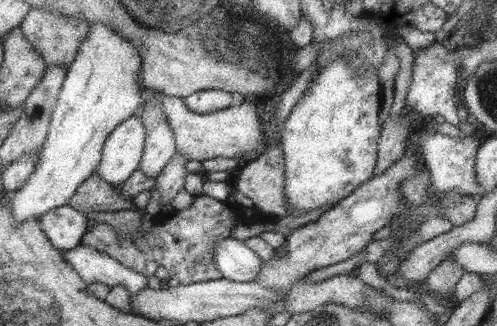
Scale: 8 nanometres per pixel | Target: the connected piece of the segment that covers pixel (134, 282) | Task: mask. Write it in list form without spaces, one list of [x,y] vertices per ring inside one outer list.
[[[80,242],[74,248],[62,249],[60,252],[64,262],[68,262],[72,270],[79,274],[87,285],[92,283],[102,283],[108,287],[124,285],[129,297],[136,295],[136,291],[148,287],[143,274],[126,268],[106,253],[98,252]]]

